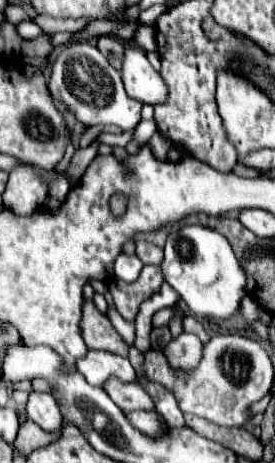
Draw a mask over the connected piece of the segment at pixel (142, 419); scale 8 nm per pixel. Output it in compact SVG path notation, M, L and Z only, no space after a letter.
M133 411L123 412L131 426L135 426L139 431L149 436L159 436L165 422L163 417L155 411Z

